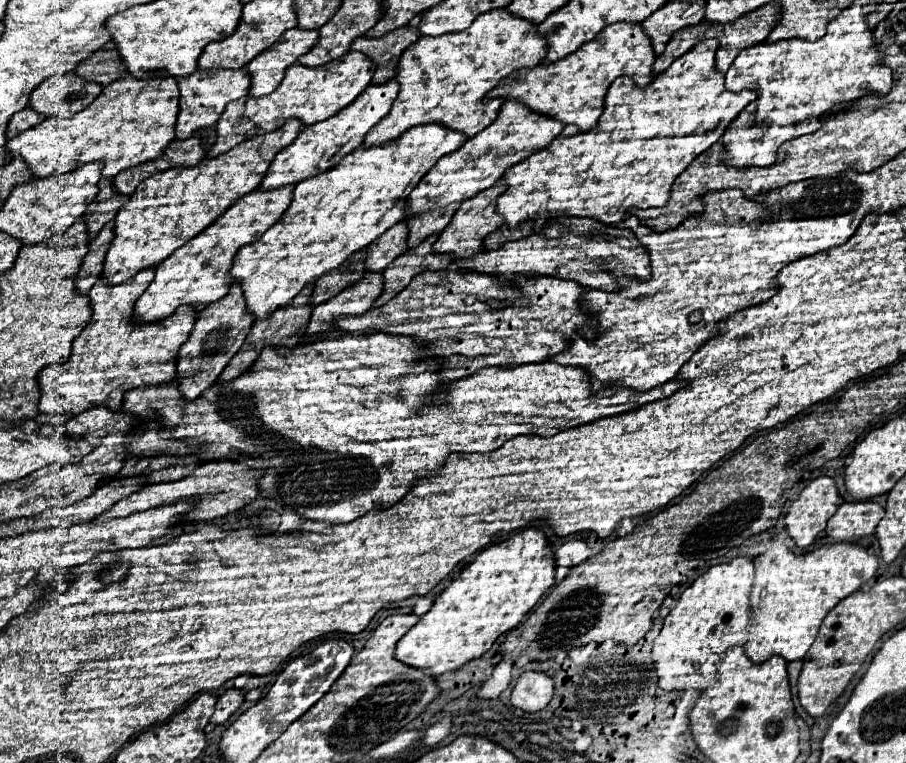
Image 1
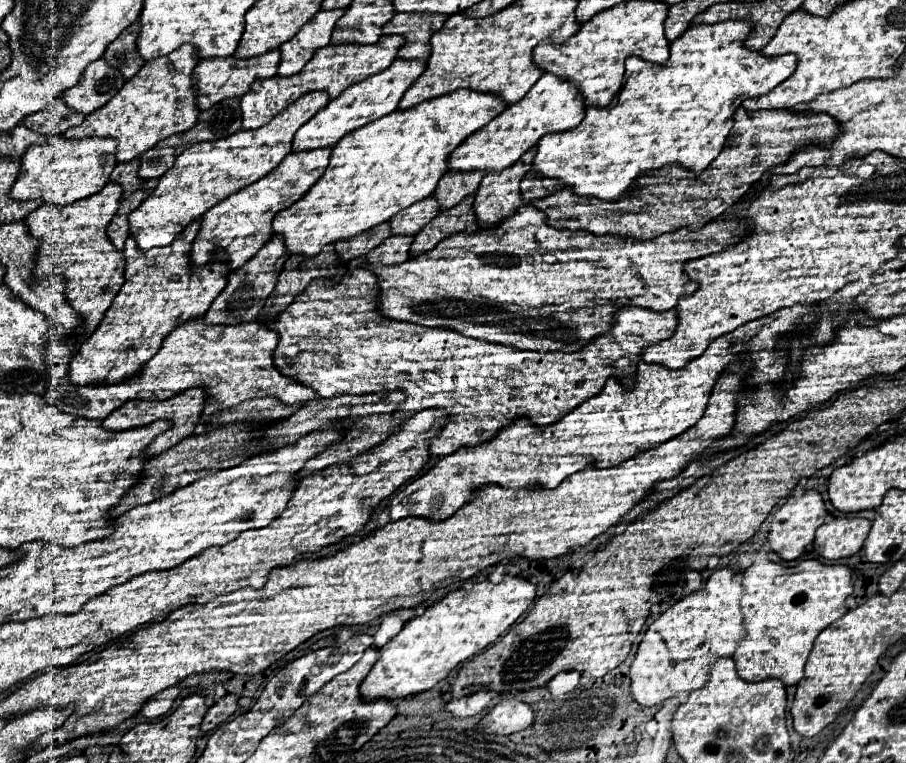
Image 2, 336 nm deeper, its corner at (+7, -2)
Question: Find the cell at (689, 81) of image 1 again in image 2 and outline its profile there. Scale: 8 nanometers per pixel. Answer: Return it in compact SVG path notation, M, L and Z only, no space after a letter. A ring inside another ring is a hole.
M746 20L694 24L670 44L670 58L666 64L652 64L636 56L628 58L626 74L630 76L608 106L588 106L580 126L560 134L546 134L538 142L538 154L534 158L536 172L548 178L564 180L564 184L570 186L578 196L594 196L600 200L618 200L632 186L638 174L672 162L700 174L724 148L738 106L746 98L768 94L796 70L796 54L766 58L758 50L748 50L744 42L752 30L752 22Z

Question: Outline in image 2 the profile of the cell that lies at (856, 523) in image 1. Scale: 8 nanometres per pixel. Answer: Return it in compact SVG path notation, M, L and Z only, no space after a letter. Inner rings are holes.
M858 516L834 518L832 522L826 522L816 530L814 550L824 560L840 560L854 556L862 548L870 532L870 524L870 520Z

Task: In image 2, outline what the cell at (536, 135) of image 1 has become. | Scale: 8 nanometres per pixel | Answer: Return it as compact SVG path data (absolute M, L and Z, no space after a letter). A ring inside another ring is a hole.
M544 74L520 102L510 104L500 116L470 134L470 138L452 152L448 166L456 172L500 172L516 164L520 156L526 150L534 148L544 134L578 126L584 118L584 110L584 98L580 98L580 90L576 90L572 82L564 82L564 78L556 78L554 74Z

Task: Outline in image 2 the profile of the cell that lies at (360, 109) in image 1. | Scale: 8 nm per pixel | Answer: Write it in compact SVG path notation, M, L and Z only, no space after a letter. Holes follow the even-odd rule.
M396 58L392 62L392 66L388 66L388 70L378 72L358 84L352 84L352 88L346 88L338 98L330 100L326 108L322 108L310 122L306 122L296 132L294 150L314 150L314 148L328 148L328 146L332 148L348 132L352 132L372 120L378 120L380 116L386 116L388 112L394 112L398 108L398 102L402 100L404 92L424 70L426 70L426 62Z

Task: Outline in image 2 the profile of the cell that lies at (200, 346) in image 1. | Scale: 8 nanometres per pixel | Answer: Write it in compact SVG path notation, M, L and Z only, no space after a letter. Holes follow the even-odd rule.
M278 234L272 236L260 248L260 252L256 252L256 256L252 256L252 260L256 260L256 274L254 272L248 272L248 274L242 276L238 270L232 270L230 276L228 276L226 288L212 302L210 310L204 316L204 322L206 324L238 324L242 320L244 322L256 320L256 314L264 308L264 302L272 294L272 290L274 290L274 286L278 282L278 274L284 268L284 262L288 260L288 250L284 250L284 238L280 238Z

